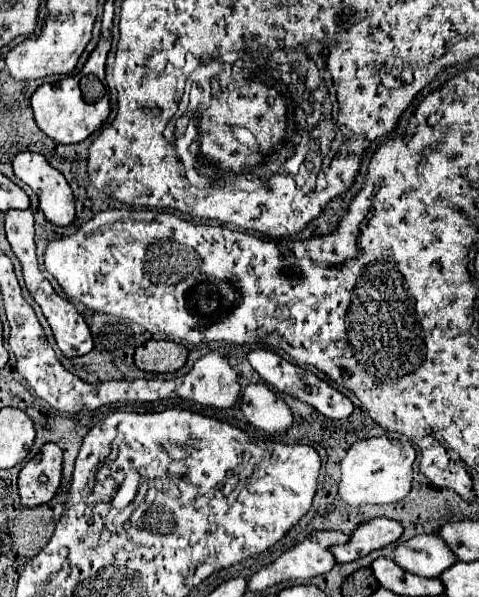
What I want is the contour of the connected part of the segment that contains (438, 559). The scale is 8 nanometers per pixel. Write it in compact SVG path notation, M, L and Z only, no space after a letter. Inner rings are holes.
M417 535L397 545L393 561L401 569L421 577L439 577L455 563L453 555L437 535Z

